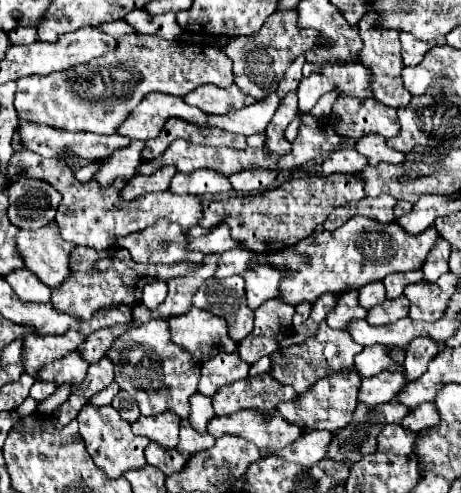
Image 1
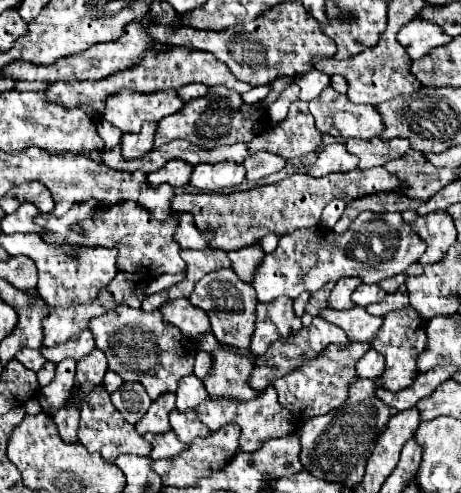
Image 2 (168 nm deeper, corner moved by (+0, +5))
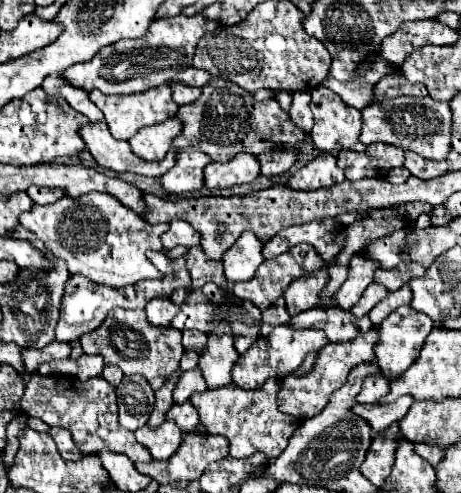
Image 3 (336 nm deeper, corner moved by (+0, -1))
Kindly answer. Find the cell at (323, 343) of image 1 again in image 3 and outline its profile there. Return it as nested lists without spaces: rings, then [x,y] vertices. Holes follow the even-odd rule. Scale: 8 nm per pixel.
[[[280,325],[280,327],[274,327],[268,337],[258,337],[256,343],[252,343],[252,347],[240,355],[240,359],[234,363],[232,367],[232,381],[238,385],[238,387],[244,387],[244,389],[256,389],[260,385],[264,385],[266,379],[270,377],[276,377],[276,379],[282,379],[284,375],[288,375],[290,371],[296,371],[296,367],[300,367],[300,363],[304,361],[304,357],[312,351],[318,351],[322,349],[324,345],[328,345],[326,337],[322,331],[316,331],[316,329],[304,329],[304,331],[296,331],[288,325]]]

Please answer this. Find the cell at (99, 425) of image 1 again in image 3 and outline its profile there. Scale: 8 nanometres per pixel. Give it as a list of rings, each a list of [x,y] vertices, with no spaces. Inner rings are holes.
[[[34,375],[26,387],[22,397],[22,411],[30,417],[38,417],[50,427],[62,427],[72,433],[76,447],[84,453],[98,453],[100,449],[110,449],[126,455],[130,461],[150,461],[148,449],[136,443],[134,433],[124,429],[118,423],[118,405],[114,387],[106,383],[102,377],[92,377],[88,381],[72,379],[70,375]]]

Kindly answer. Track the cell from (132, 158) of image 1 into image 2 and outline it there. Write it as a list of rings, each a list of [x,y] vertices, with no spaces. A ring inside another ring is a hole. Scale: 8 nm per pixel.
[[[142,125],[140,133],[136,135],[122,135],[122,157],[124,159],[134,159],[134,157],[142,157],[144,153],[152,151],[154,147],[154,133],[156,133],[156,125]]]

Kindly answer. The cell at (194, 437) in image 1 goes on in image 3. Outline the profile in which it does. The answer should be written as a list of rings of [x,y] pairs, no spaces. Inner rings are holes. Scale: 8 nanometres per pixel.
[[[184,401],[184,403],[174,403],[168,411],[166,411],[166,419],[172,419],[180,431],[186,435],[186,431],[194,429],[200,419],[198,419],[198,411],[196,407],[190,403],[190,401]]]

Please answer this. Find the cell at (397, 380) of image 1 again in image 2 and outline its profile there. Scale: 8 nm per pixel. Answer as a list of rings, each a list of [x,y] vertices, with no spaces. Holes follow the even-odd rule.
[[[410,307],[398,309],[396,313],[388,313],[388,317],[384,317],[384,325],[382,325],[380,333],[376,335],[376,341],[372,341],[372,347],[386,357],[386,369],[378,377],[380,387],[396,393],[396,391],[402,391],[414,383],[414,379],[418,375],[416,373],[418,371],[416,369],[418,355],[424,351],[424,345],[426,345],[424,325],[426,325],[426,321],[418,313],[414,313]]]

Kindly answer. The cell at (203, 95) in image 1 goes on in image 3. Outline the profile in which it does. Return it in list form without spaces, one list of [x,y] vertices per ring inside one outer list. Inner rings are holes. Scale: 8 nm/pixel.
[[[180,81],[176,83],[170,83],[172,87],[172,93],[174,93],[174,101],[178,105],[186,105],[186,103],[194,103],[198,97],[200,97],[200,89],[198,87],[190,87],[190,85],[184,85]]]

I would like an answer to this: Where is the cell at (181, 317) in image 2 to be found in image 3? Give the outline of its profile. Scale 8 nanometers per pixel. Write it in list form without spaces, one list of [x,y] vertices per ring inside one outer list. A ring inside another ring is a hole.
[[[152,299],[148,301],[148,305],[144,307],[146,311],[146,317],[152,325],[162,325],[162,327],[168,327],[170,321],[174,319],[174,315],[178,313],[178,307],[170,303],[170,299]]]

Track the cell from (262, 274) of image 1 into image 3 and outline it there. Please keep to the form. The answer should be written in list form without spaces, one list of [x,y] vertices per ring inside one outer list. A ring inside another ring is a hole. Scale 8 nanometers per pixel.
[[[244,231],[238,241],[222,255],[226,279],[232,283],[252,279],[256,269],[264,263],[262,245],[264,243],[254,235],[254,231]]]

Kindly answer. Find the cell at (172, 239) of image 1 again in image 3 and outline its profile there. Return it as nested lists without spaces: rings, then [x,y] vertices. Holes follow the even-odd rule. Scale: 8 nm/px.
[[[88,193],[58,199],[52,205],[34,205],[30,211],[20,213],[18,221],[36,233],[52,255],[66,261],[72,275],[82,273],[94,283],[110,287],[122,287],[140,279],[160,279],[160,271],[146,259],[148,249],[162,249],[160,225],[144,223],[144,219],[124,207],[114,195]]]

